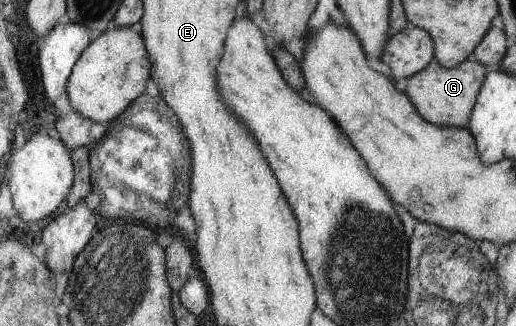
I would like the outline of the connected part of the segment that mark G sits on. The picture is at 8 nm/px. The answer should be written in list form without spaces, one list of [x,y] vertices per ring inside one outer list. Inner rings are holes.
[[[472,58],[455,67],[443,67],[438,61],[432,61],[426,69],[407,78],[404,93],[414,103],[418,114],[432,124],[441,127],[468,128],[470,114],[474,112],[479,90],[487,78],[488,68]]]

